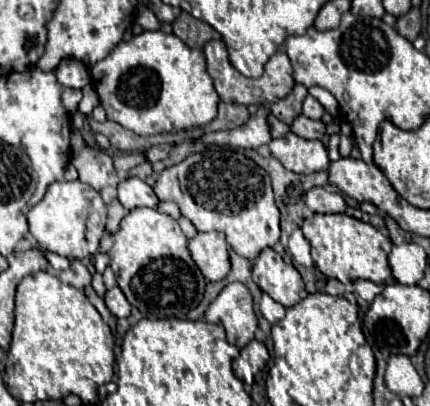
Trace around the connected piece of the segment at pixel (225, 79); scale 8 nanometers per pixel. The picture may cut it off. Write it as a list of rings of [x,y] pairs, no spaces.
[[[209,41],[205,45],[205,57],[207,57],[207,71],[215,83],[215,91],[219,93],[221,101],[225,103],[241,103],[241,105],[265,105],[265,103],[275,103],[279,99],[283,99],[285,95],[291,93],[291,87],[295,85],[293,81],[293,67],[291,67],[291,61],[287,59],[287,53],[281,49],[277,51],[269,61],[267,61],[267,67],[263,71],[261,77],[257,79],[249,79],[249,77],[243,77],[231,63],[229,63],[229,55],[227,55],[227,49],[225,49],[225,43],[223,41]]]

